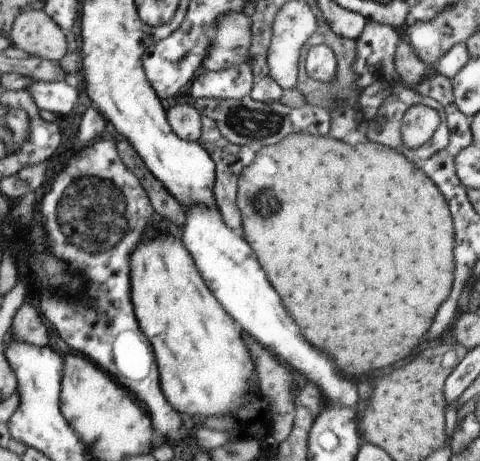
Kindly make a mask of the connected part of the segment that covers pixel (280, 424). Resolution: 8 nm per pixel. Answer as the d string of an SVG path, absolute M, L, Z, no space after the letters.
M242 331L243 343L250 352L251 363L257 371L259 393L271 399L271 411L275 411L275 433L272 437L280 444L292 428L295 417L295 397L291 395L293 374L251 335Z

